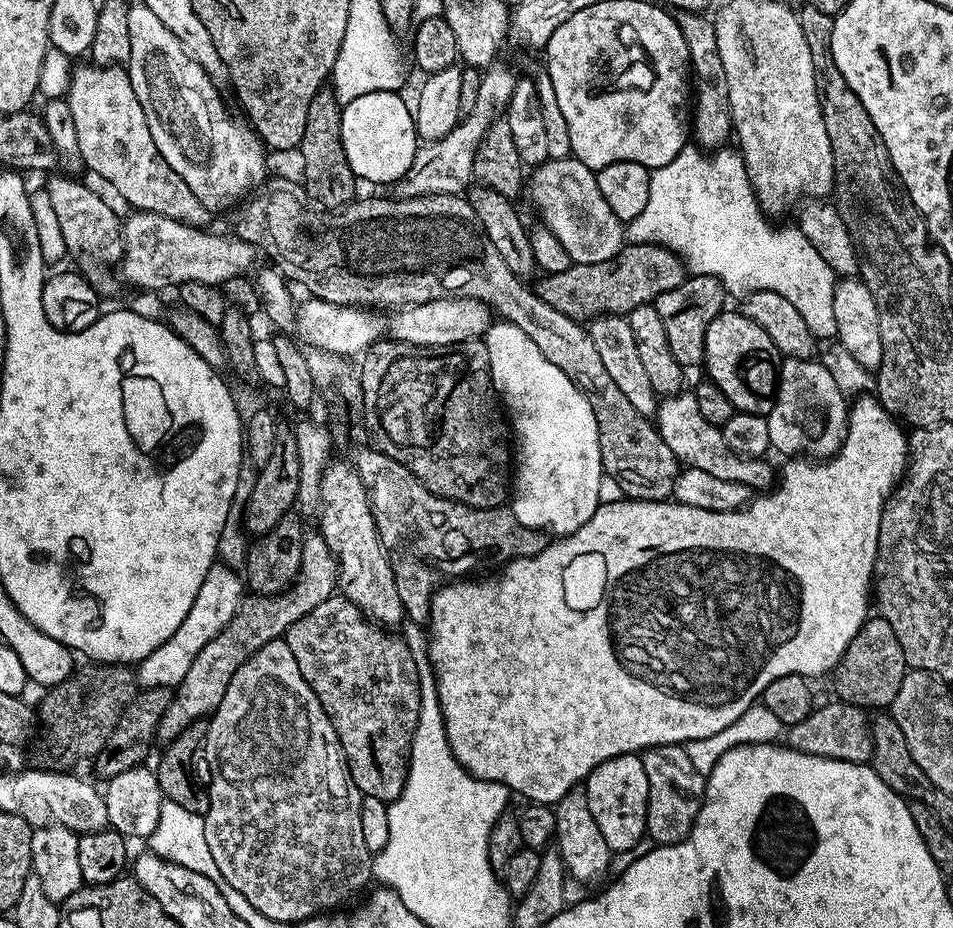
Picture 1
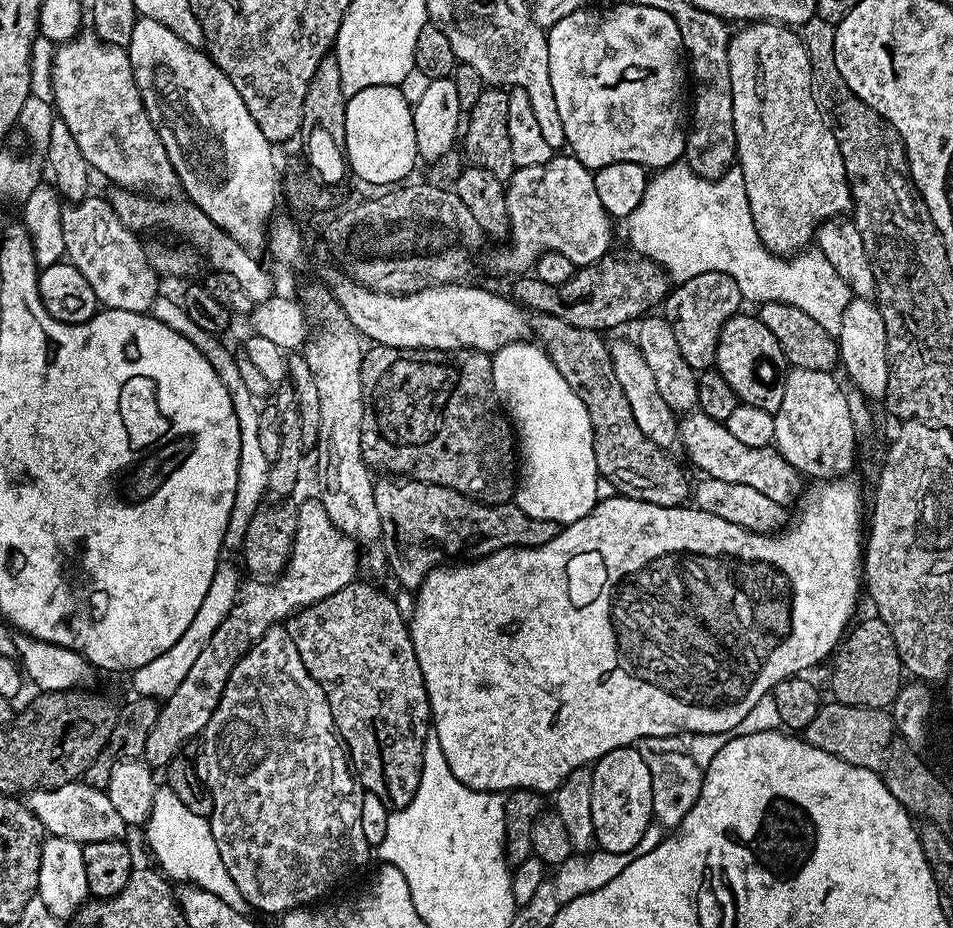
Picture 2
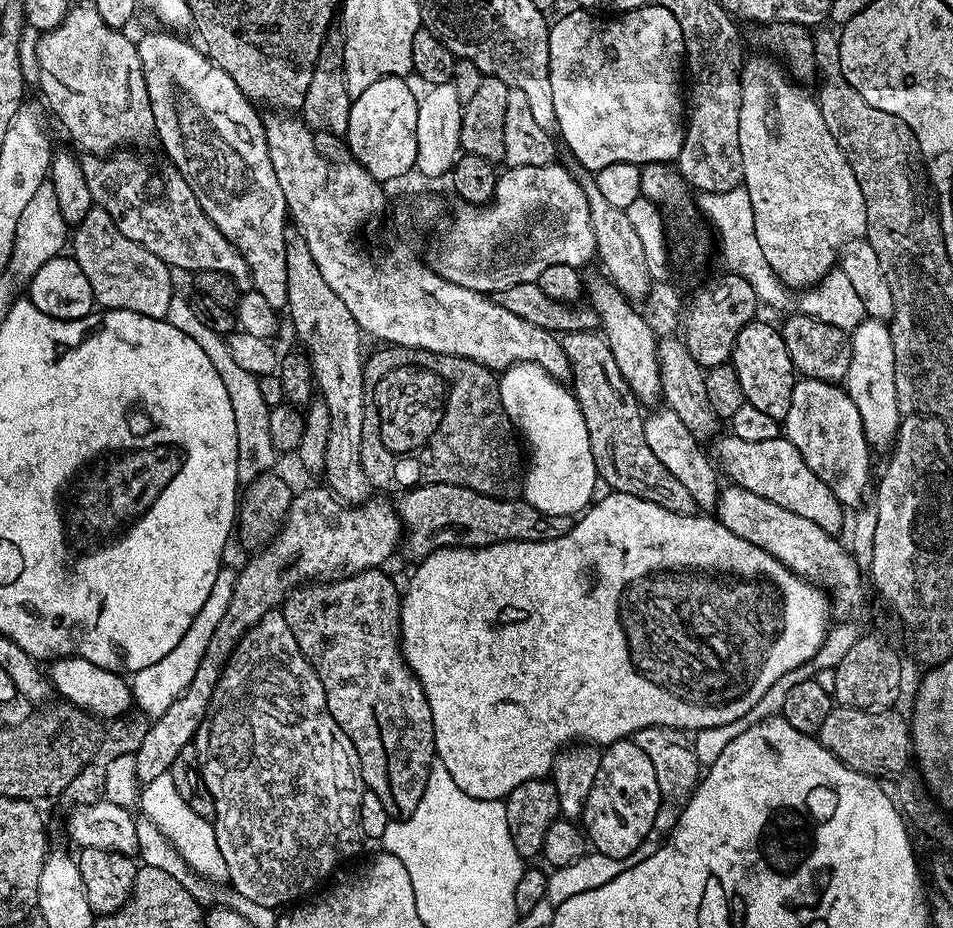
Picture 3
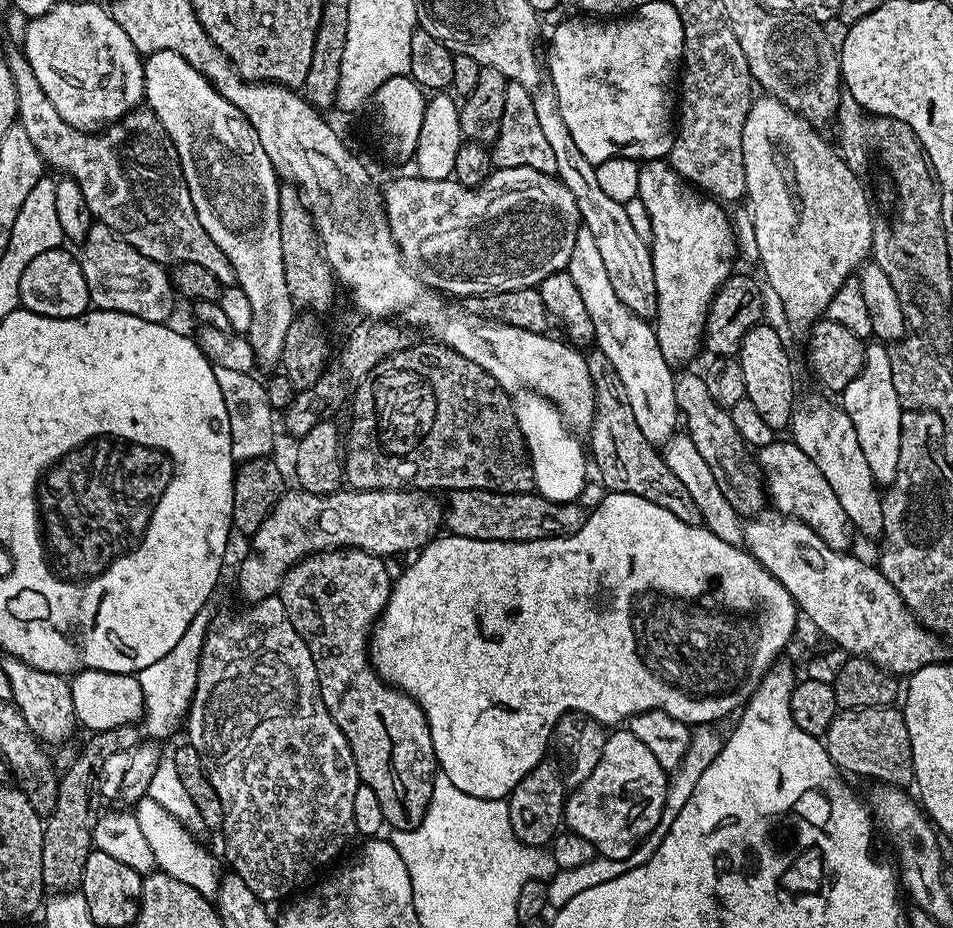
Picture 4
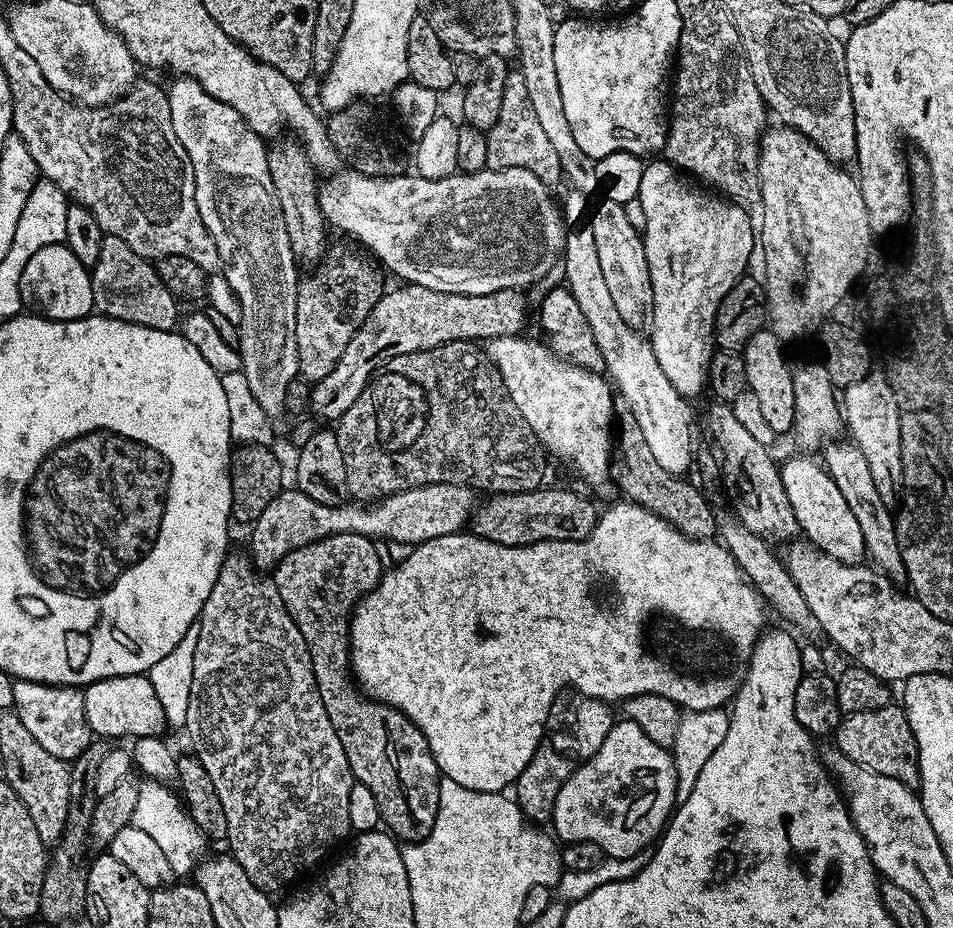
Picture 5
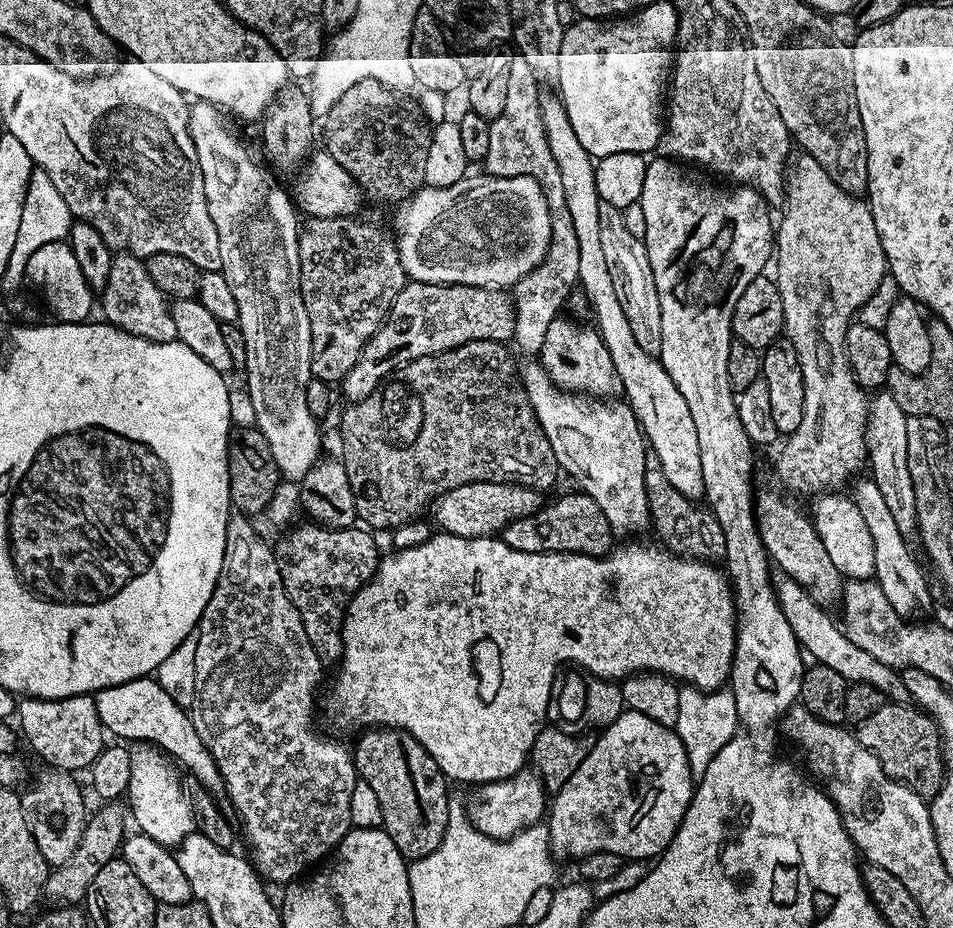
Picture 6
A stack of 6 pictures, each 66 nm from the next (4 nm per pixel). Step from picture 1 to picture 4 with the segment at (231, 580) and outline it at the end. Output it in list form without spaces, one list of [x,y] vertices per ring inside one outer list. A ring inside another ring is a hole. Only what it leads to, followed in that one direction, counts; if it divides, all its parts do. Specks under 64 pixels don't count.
[[[211,607],[198,610],[194,622],[186,626],[186,634],[178,638],[178,646],[166,654],[166,658],[158,658],[158,662],[146,666],[146,670],[135,673],[136,681],[142,686],[142,698],[144,699],[144,714],[142,717],[142,728],[148,732],[153,741],[161,742],[176,727],[181,727],[182,721],[187,715],[188,708],[192,704],[192,695],[198,682],[198,666],[204,639],[208,637],[208,629],[213,627]]]

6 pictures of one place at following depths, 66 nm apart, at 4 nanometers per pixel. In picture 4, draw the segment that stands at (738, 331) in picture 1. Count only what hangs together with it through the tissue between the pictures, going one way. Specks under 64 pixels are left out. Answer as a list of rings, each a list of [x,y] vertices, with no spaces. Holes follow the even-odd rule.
[[[761,322],[746,334],[744,343],[740,345],[738,359],[742,366],[742,374],[746,377],[746,398],[754,402],[758,414],[766,418],[766,426],[773,430],[787,429],[791,425],[797,400],[796,380],[792,377],[792,360],[784,349],[783,338],[768,325],[768,322]]]

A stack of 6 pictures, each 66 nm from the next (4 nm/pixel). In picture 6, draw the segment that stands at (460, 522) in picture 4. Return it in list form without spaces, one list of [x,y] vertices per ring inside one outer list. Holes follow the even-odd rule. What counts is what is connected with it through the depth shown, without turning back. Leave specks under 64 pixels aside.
[[[573,490],[569,496],[564,496],[561,500],[554,501],[553,504],[545,503],[534,514],[518,518],[502,529],[503,540],[514,550],[522,550],[523,552],[577,552],[587,556],[607,556],[614,547],[612,535],[614,535],[612,523],[608,521],[606,514],[602,514],[598,502],[594,502],[594,498],[590,498],[579,490]]]

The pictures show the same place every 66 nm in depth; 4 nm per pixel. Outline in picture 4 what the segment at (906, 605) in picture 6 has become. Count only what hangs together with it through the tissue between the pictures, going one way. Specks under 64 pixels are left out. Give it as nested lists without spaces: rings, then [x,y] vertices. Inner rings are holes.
[[[812,396],[802,404],[792,413],[791,439],[816,463],[818,470],[822,470],[822,478],[830,482],[830,490],[834,490],[838,502],[842,502],[842,510],[846,510],[857,533],[861,537],[879,537],[884,531],[882,492],[862,454],[862,446],[858,446],[854,422],[850,422],[839,403],[831,404],[828,400]]]

